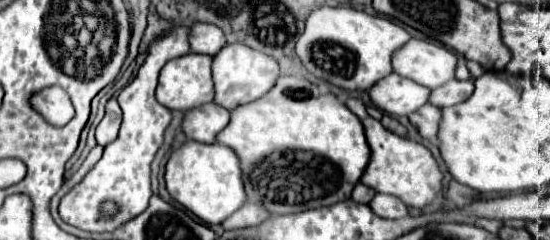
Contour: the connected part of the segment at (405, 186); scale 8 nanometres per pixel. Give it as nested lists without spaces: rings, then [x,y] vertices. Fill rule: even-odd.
[[[350,97],[346,101],[346,107],[362,121],[366,141],[370,145],[370,161],[368,161],[360,181],[364,185],[368,185],[370,189],[374,189],[376,193],[386,193],[386,195],[394,195],[394,197],[402,199],[410,207],[430,205],[442,191],[442,173],[440,173],[432,153],[424,145],[410,141],[410,139],[402,139],[396,133],[384,129],[380,121],[372,119],[366,113],[366,107],[360,99]]]

